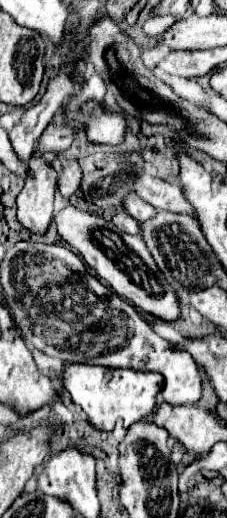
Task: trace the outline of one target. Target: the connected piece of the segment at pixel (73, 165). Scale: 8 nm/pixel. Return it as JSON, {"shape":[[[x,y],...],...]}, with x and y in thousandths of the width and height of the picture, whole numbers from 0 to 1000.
{"shape":[[[308,311],[300,319],[282,319],[282,330],[256,338],[256,369],[282,376],[282,380],[308,380],[335,361],[352,357],[352,322],[344,322],[344,311]]]}

